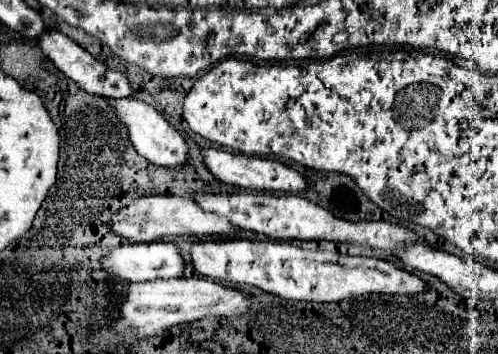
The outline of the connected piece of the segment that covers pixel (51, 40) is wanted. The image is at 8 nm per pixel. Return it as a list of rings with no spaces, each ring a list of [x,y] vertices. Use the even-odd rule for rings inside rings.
[[[46,31],[40,35],[38,39],[38,47],[44,51],[44,55],[66,75],[70,77],[74,83],[78,83],[82,89],[86,89],[88,93],[94,95],[102,95],[102,97],[110,97],[110,99],[124,99],[132,95],[132,85],[130,79],[120,73],[120,71],[112,71],[108,69],[104,63],[96,61],[86,49],[82,49],[76,41],[72,41],[70,37],[62,35],[60,31]]]

